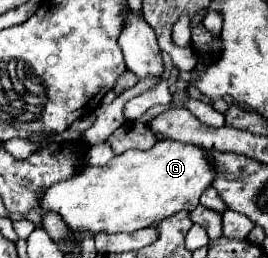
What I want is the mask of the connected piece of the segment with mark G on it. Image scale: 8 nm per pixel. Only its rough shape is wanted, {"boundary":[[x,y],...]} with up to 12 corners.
{"boundary":[[157,141],[49,187],[79,233],[133,233],[193,211],[215,171]]}

